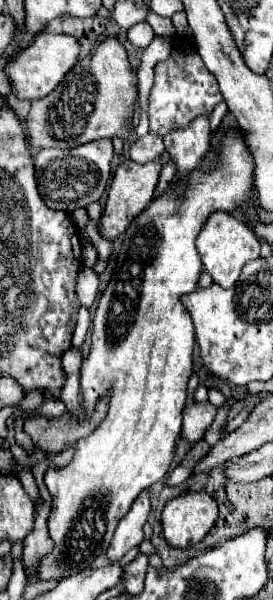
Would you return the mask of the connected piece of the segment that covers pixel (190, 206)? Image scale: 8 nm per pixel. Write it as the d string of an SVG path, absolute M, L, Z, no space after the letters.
M227 128L217 148L209 148L203 162L213 164L209 172L195 168L187 178L189 184L171 182L151 204L133 218L129 228L121 234L121 248L115 260L115 270L93 318L91 352L81 364L81 396L83 408L91 410L99 396L111 394L109 412L93 434L77 440L73 460L59 468L45 472L45 486L53 496L49 514L49 534L55 542L51 554L41 558L41 580L67 578L91 566L93 558L103 554L111 542L117 522L129 512L135 498L151 484L159 482L175 456L175 446L181 434L181 410L185 406L187 382L193 374L193 322L181 304L181 296L199 288L203 262L195 248L197 234L211 212L237 212L245 208L253 194L253 156L247 148L247 136L239 128Z

